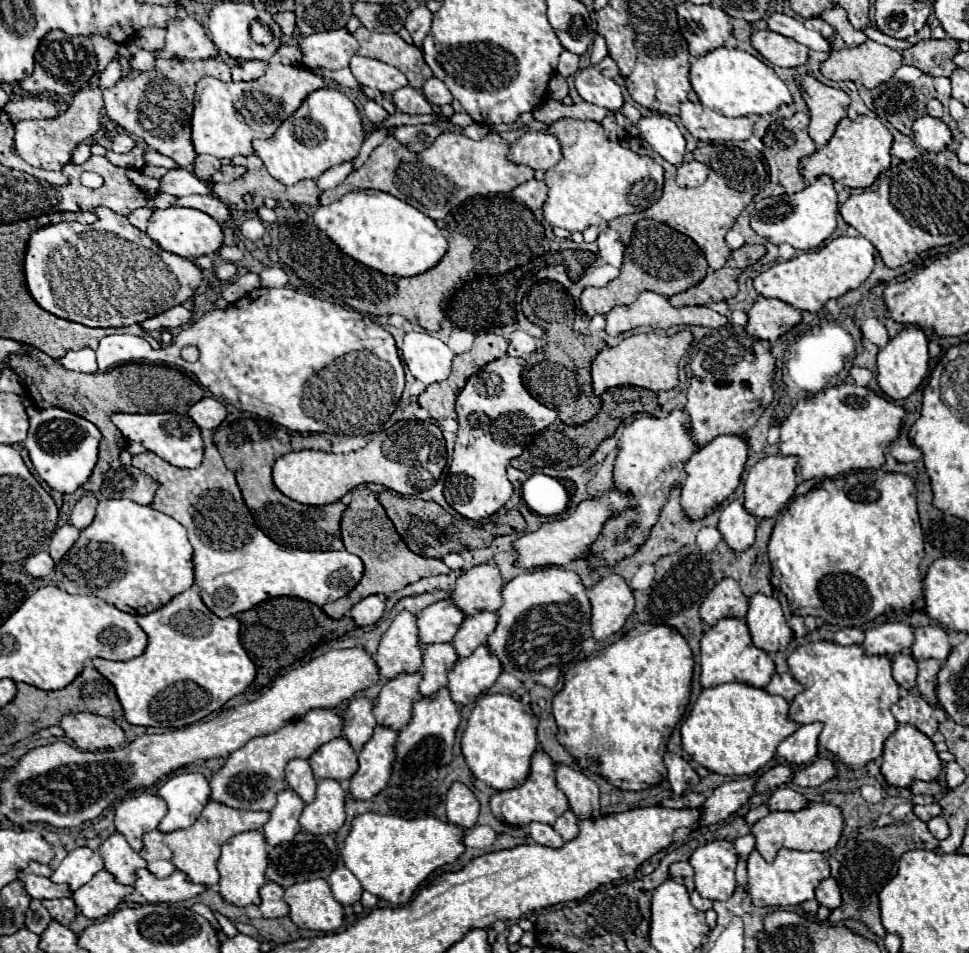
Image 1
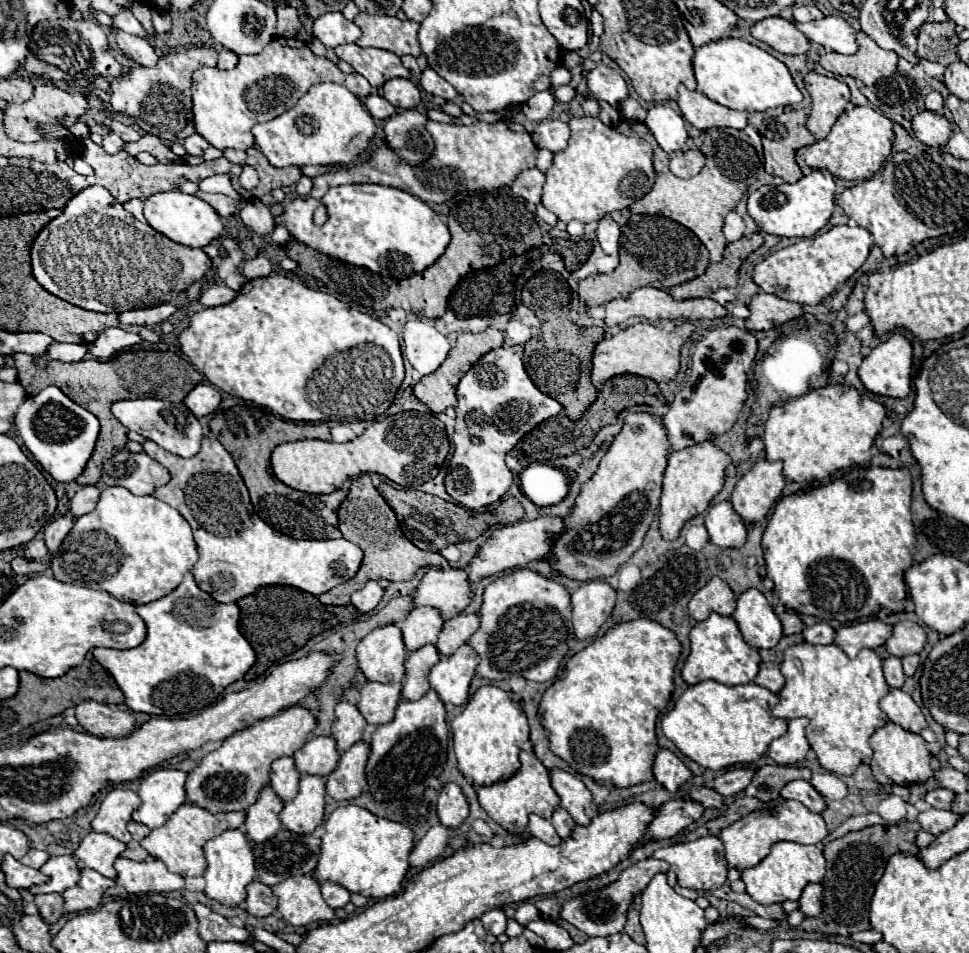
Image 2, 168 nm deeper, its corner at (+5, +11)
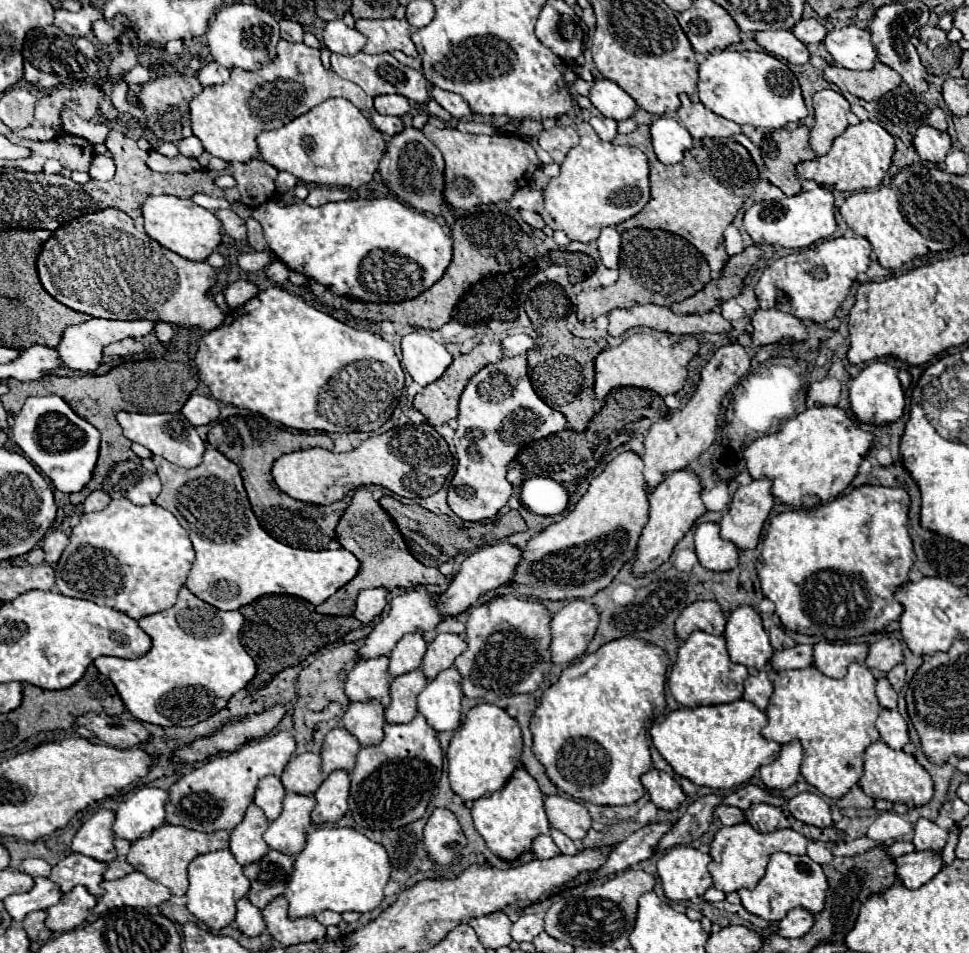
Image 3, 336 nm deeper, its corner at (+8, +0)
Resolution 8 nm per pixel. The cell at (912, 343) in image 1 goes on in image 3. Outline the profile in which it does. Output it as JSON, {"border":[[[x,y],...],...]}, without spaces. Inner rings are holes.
{"border":[[[883,360],[871,362],[867,368],[863,368],[859,372],[859,376],[855,376],[851,380],[849,398],[851,398],[853,412],[861,422],[887,424],[887,422],[901,418],[901,414],[905,410],[905,396],[903,396],[903,390],[901,390],[897,368],[889,362],[883,362]]]}

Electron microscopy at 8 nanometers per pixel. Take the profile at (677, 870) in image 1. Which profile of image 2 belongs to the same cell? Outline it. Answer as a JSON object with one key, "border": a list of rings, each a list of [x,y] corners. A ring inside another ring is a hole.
{"border":[[[642,859],[642,861],[626,867],[624,871],[620,871],[618,879],[612,881],[610,885],[568,899],[562,905],[562,921],[574,925],[576,929],[580,929],[582,933],[586,933],[588,937],[610,937],[614,933],[620,933],[620,931],[624,931],[626,915],[628,915],[628,909],[630,909],[634,897],[642,893],[642,889],[650,883],[650,879],[656,873],[666,873],[668,869],[670,869],[670,865],[666,861]]]}

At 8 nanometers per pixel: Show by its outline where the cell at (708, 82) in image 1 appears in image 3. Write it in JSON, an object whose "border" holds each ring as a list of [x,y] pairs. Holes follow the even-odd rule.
{"border":[[[717,50],[699,64],[699,98],[701,102],[727,120],[751,124],[755,128],[783,128],[807,116],[799,82],[785,62],[767,52]]]}

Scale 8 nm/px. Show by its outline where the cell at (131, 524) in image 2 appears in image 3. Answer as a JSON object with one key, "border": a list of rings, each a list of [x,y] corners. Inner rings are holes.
{"border":[[[119,498],[111,500],[109,506],[101,512],[81,516],[81,522],[71,532],[69,546],[63,550],[63,556],[55,564],[55,584],[63,596],[85,598],[95,604],[119,610],[133,620],[139,620],[175,604],[177,592],[185,584],[193,562],[195,552],[189,534],[171,512],[157,504],[135,506],[127,498]]]}

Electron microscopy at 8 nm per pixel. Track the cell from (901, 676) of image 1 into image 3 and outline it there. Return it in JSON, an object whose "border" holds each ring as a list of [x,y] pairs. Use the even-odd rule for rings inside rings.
{"border":[[[887,678],[877,680],[877,698],[883,708],[897,708],[897,692]]]}

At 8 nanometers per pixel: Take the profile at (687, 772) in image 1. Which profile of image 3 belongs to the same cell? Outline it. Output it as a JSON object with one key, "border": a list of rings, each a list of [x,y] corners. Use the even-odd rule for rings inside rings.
{"border":[[[653,768],[653,770],[645,772],[641,776],[641,782],[647,788],[651,802],[657,808],[675,810],[687,798],[685,792],[681,790],[681,786],[673,780],[673,776],[667,774],[667,772],[663,772],[663,770],[655,770]]]}

